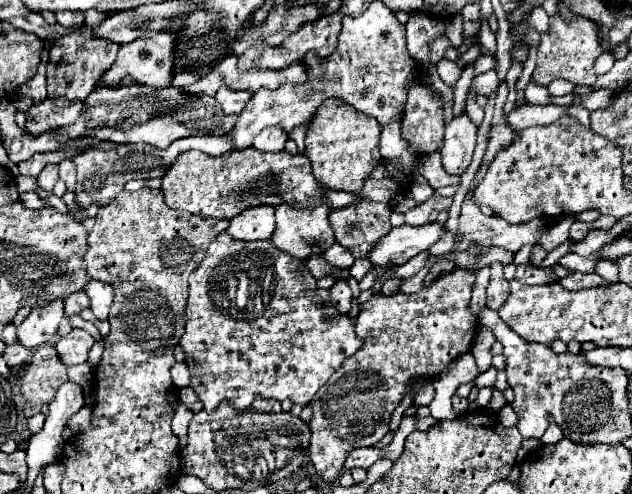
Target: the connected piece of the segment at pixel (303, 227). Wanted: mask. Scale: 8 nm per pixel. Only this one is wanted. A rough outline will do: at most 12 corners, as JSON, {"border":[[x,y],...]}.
{"border":[[328,207],[276,209],[272,241],[298,259],[334,245]]}

